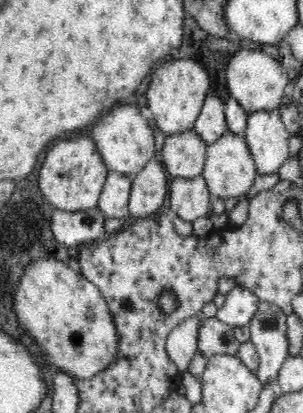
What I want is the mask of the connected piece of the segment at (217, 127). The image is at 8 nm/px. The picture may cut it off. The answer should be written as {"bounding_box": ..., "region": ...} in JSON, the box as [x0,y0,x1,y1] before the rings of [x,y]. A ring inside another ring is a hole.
{"bounding_box":[194,97,228,145],"region":[[[207,97],[203,103],[197,121],[194,122],[194,132],[202,141],[211,145],[218,141],[228,131],[225,122],[225,104],[217,97]]]}

